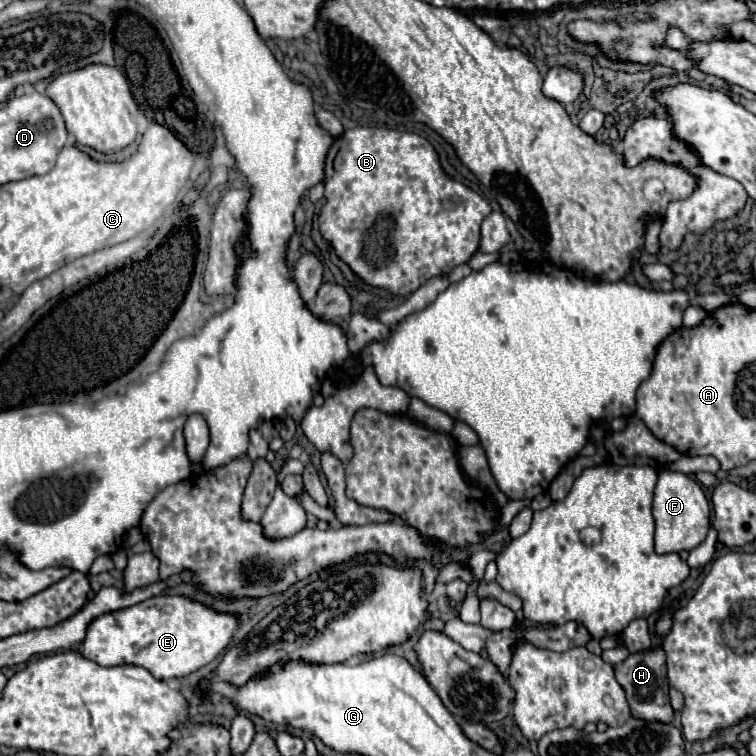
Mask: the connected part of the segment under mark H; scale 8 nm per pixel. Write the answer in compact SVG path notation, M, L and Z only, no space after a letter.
M654 646L650 650L630 654L624 662L614 664L616 680L626 692L630 714L634 718L640 718L646 722L662 722L662 724L670 724L674 720L674 710L668 700L670 684L668 684L666 672L664 672L664 660L666 660L666 654L664 654L662 646Z

